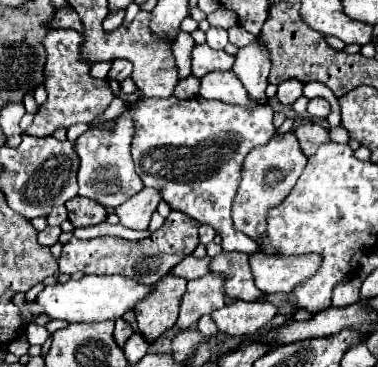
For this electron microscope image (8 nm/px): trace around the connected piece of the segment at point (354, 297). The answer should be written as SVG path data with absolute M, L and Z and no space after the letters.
M356 274L346 276L342 282L338 282L338 286L332 290L332 306L344 308L350 304L356 304L360 300L360 286L362 280Z

